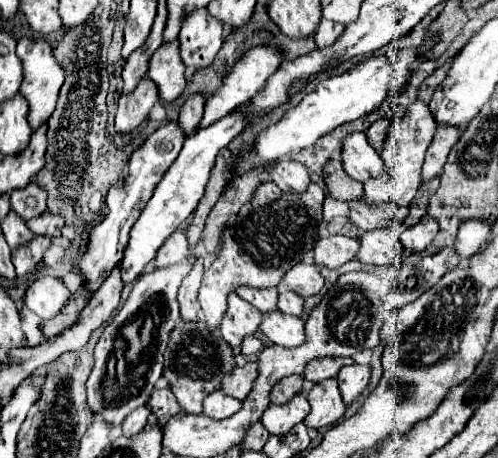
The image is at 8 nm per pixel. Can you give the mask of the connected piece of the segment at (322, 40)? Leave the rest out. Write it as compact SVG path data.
M322 19L322 23L318 25L318 31L314 35L314 41L316 41L318 49L326 49L326 47L334 45L338 41L338 35L342 35L342 31L344 31L344 25Z

